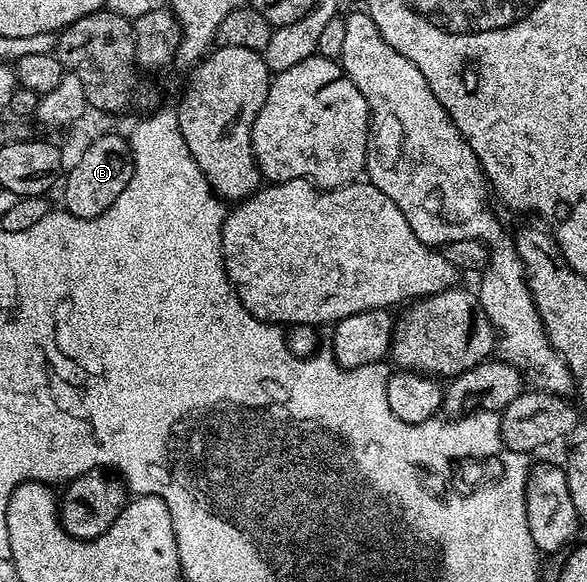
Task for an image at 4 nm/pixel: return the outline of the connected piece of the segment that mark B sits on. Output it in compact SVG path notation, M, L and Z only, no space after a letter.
M105 133L97 137L81 153L81 158L64 174L64 212L79 219L95 219L107 212L119 199L121 192L131 183L133 174L133 152L128 140L117 133Z

